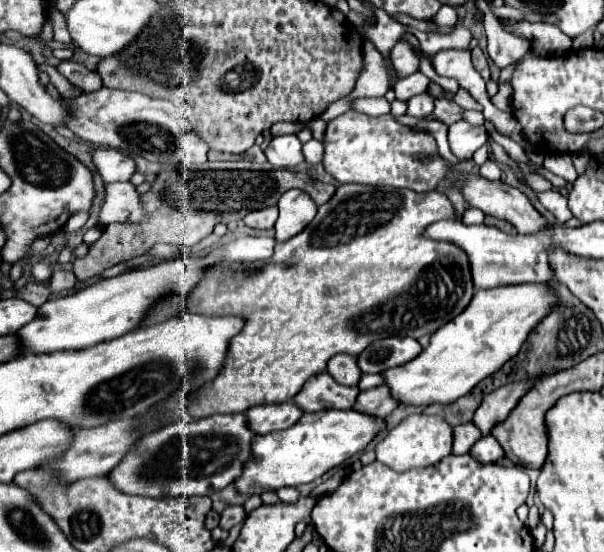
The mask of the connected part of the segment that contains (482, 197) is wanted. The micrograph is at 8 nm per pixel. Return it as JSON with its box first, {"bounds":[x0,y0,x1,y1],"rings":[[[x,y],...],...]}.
{"bounds":[462,175,552,235],"rings":[[[466,175],[466,181],[462,185],[462,191],[464,191],[464,199],[472,205],[472,207],[478,207],[482,209],[486,215],[494,215],[498,219],[504,219],[504,221],[510,221],[518,233],[522,235],[534,235],[542,229],[550,229],[552,225],[534,209],[534,205],[530,203],[530,199],[520,191],[520,189],[514,189],[510,185],[504,185],[500,181],[486,181],[484,177],[480,175]]]}

